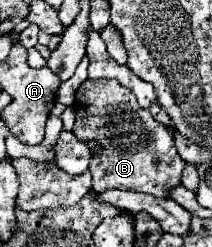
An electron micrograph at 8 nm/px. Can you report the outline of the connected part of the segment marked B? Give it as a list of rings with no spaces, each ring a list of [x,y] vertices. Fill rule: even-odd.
[[[86,79],[76,91],[72,109],[76,113],[72,133],[78,141],[96,141],[102,149],[100,155],[92,151],[90,161],[90,171],[94,175],[92,189],[96,193],[130,189],[154,197],[168,197],[170,187],[180,185],[180,175],[186,163],[176,151],[172,131],[160,125],[148,109],[142,109],[136,95],[130,89],[124,89],[116,79]]]

